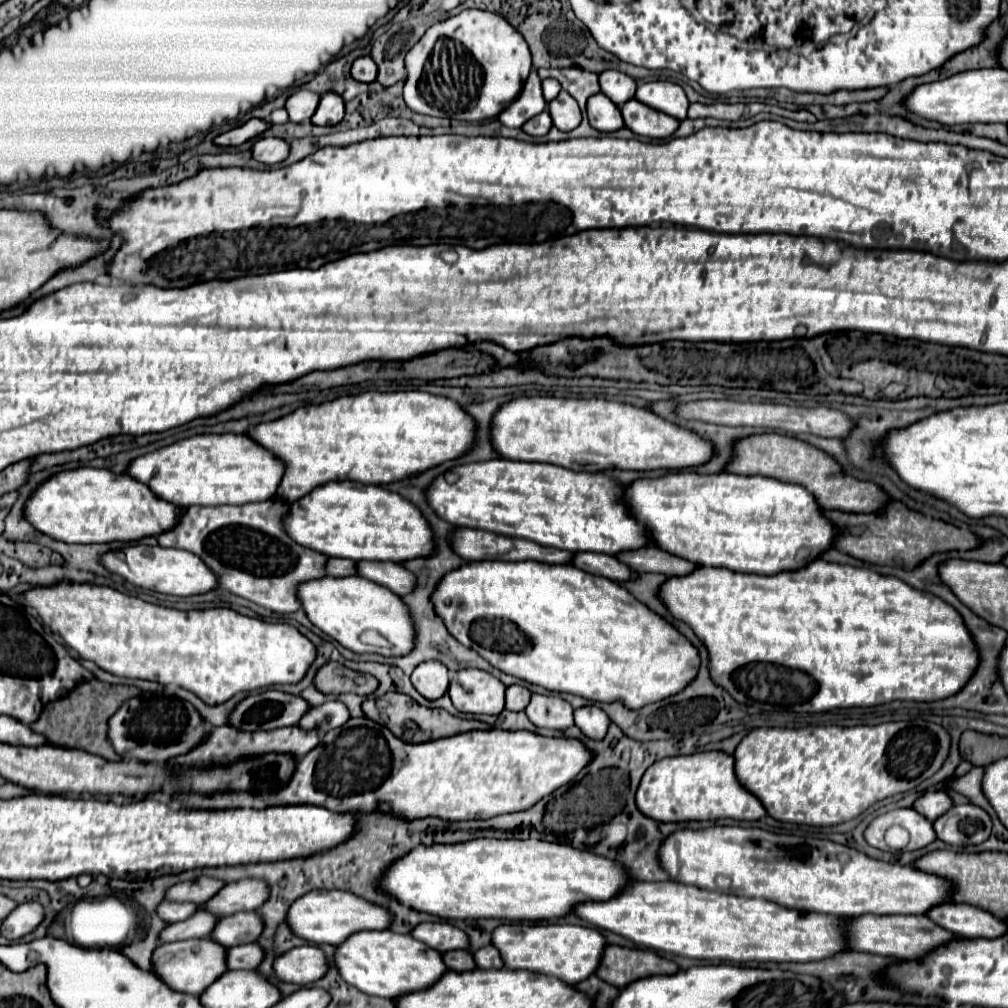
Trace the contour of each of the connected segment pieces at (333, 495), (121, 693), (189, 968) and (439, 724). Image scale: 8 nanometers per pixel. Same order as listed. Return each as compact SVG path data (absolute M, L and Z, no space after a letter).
M356 481L328 483L328 487L318 487L318 491L312 491L310 495L302 497L302 501L292 503L290 515L286 517L286 531L296 543L304 547L326 553L328 557L346 557L352 561L404 563L408 559L434 555L436 549L434 531L422 511L412 501L378 485L364 485Z
M98 679L82 681L78 683L68 695L48 703L40 717L30 725L34 733L40 733L46 737L48 743L58 747L70 747L70 749L82 749L92 755L100 755L106 761L122 761L122 757L114 751L114 747L108 741L108 719L122 707L124 701L140 695L142 691L138 687L128 685L110 685Z
M210 937L164 943L154 951L154 969L156 975L176 991L202 995L218 977L226 973L226 953L228 949Z
M386 693L382 697L378 697L372 705L372 697L366 699L362 703L362 711L368 719L388 727L398 739L402 741L410 741L410 743L420 743L420 741L432 741L432 739L440 739L440 737L452 737L458 733L466 733L472 729L488 729L486 723L480 721L468 721L468 719L458 719L452 717L448 711L444 709L428 709L428 707L420 707L418 703L414 703L410 697L402 695L402 693Z

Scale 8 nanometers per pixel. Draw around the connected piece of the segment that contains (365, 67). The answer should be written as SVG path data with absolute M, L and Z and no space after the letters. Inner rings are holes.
M368 55L356 59L354 65L352 65L352 75L354 75L354 79L358 79L358 81L362 81L362 83L372 83L372 81L376 81L376 73L378 73L378 67L376 67L376 63L372 61L372 57L368 57Z

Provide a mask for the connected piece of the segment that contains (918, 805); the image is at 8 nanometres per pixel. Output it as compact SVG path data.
M934 791L934 793L924 793L922 797L918 797L912 805L914 811L918 811L922 817L926 817L928 821L938 819L938 815L946 813L950 809L952 801L946 795L946 791Z

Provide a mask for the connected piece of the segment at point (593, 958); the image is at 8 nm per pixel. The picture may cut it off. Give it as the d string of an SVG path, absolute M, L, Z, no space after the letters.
M500 925L492 935L492 943L500 949L504 965L508 969L526 969L534 973L544 973L556 979L564 979L568 985L576 985L596 973L602 961L602 951L606 949L606 939L602 933L580 925Z

